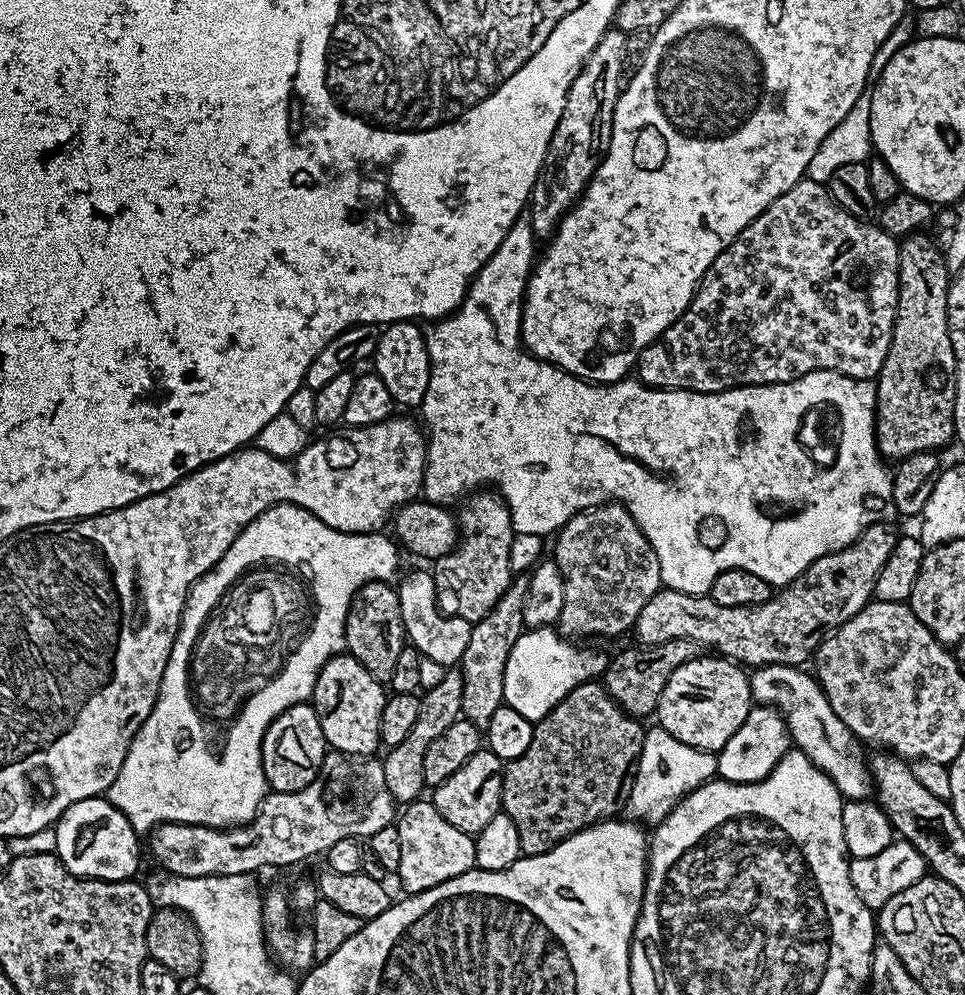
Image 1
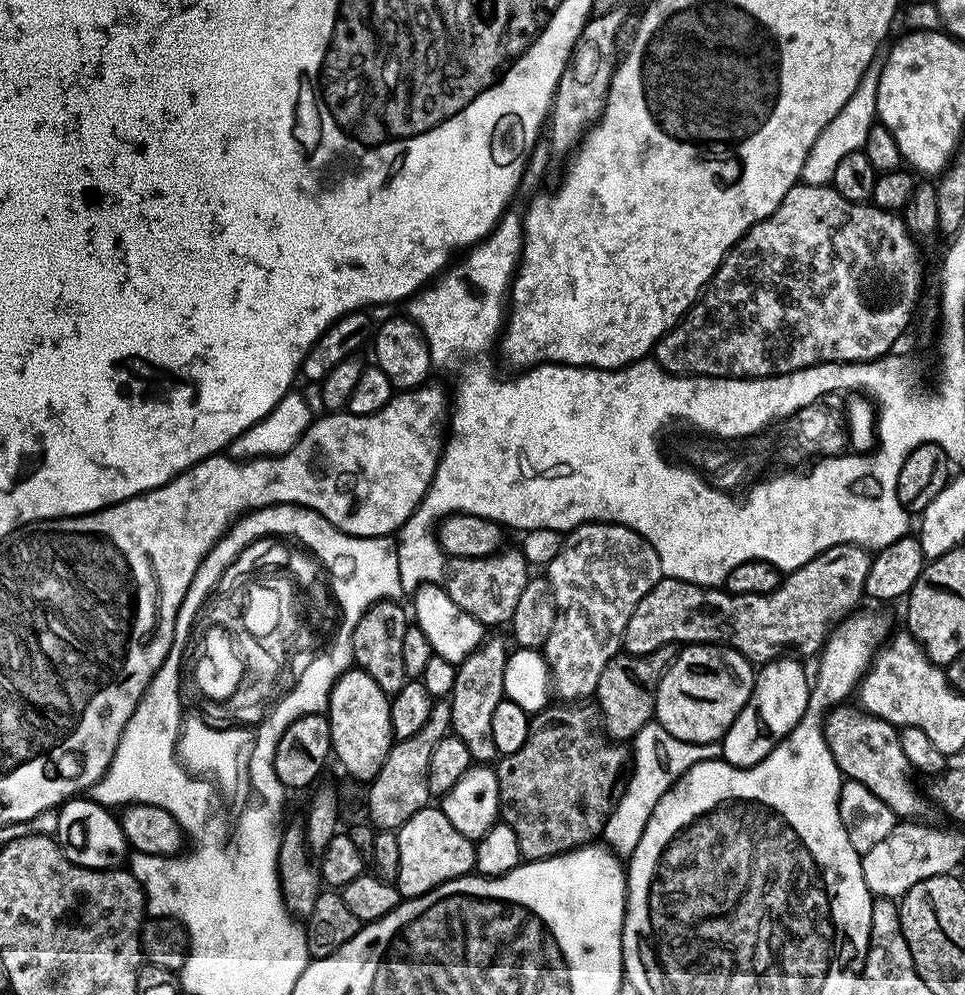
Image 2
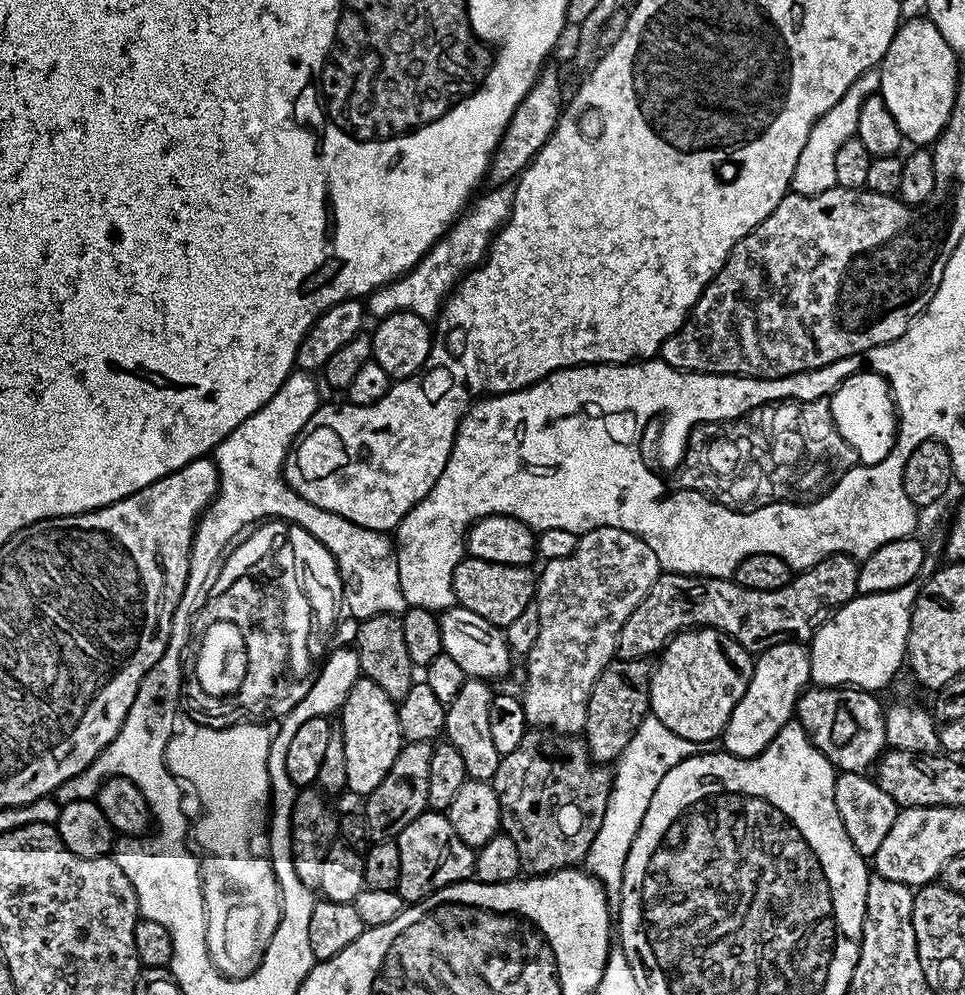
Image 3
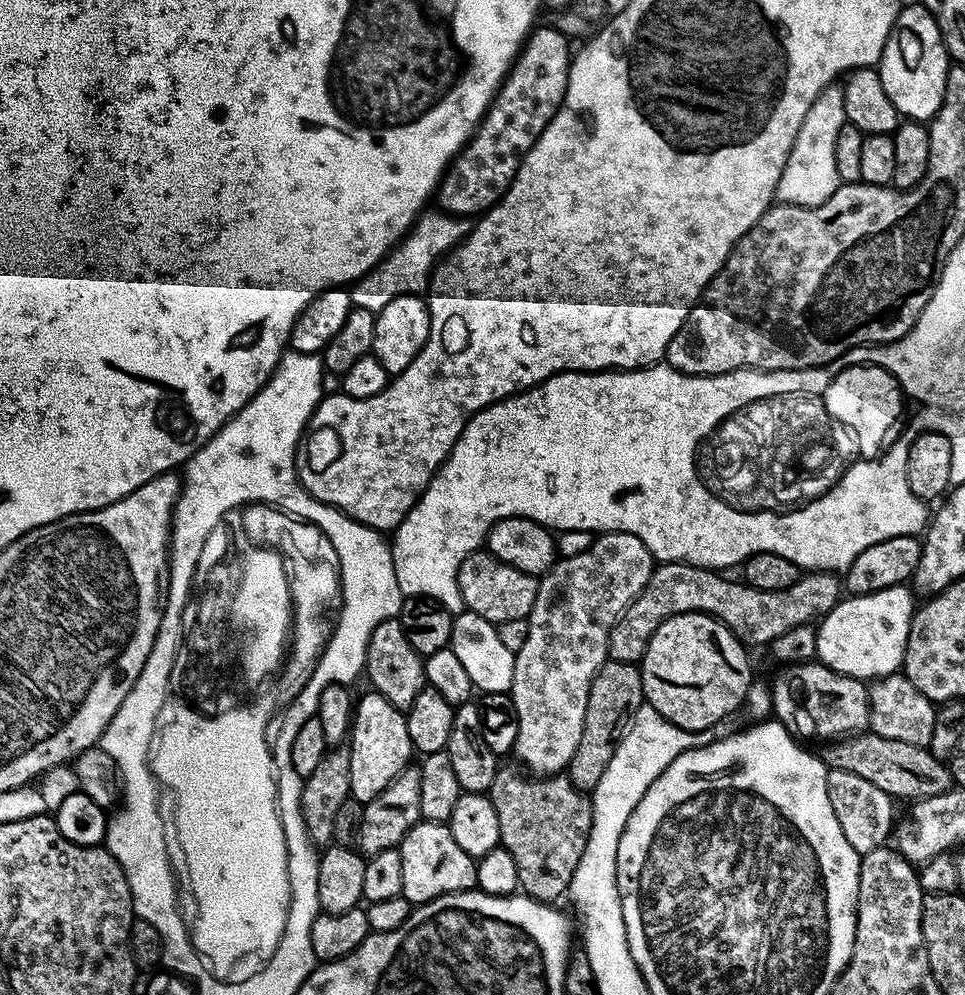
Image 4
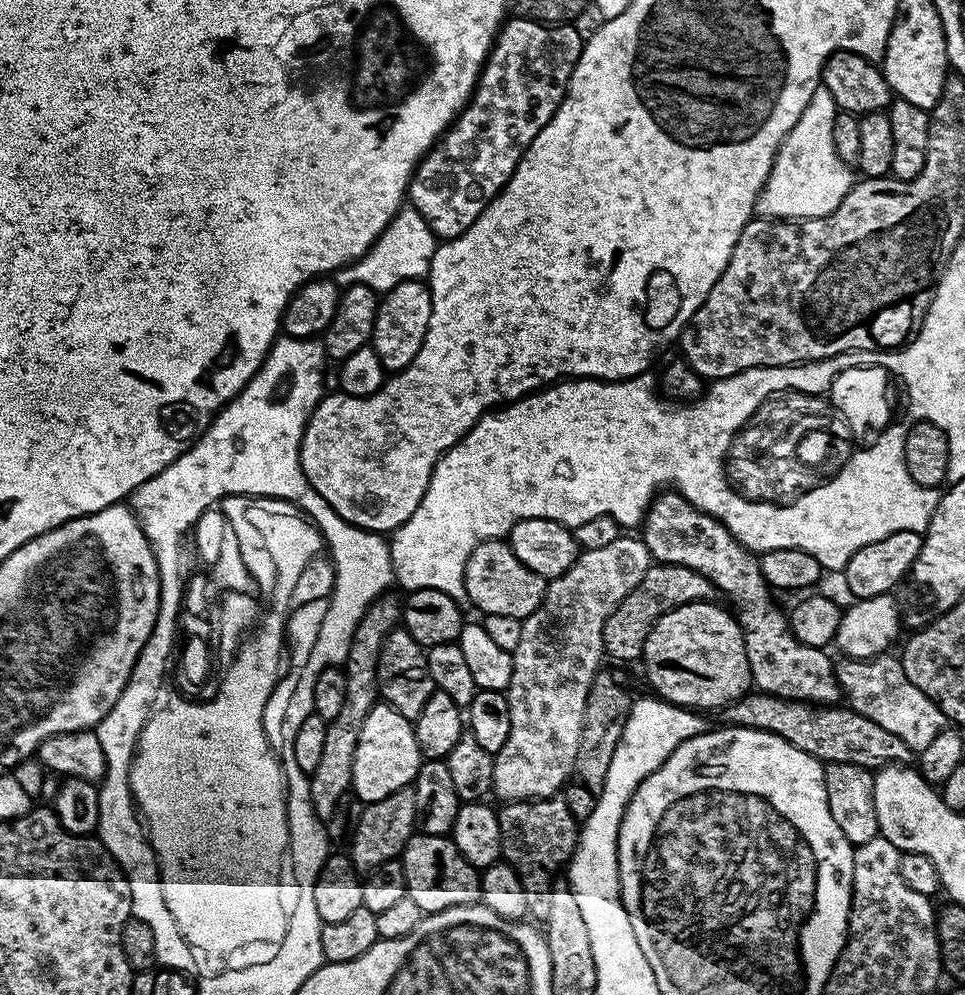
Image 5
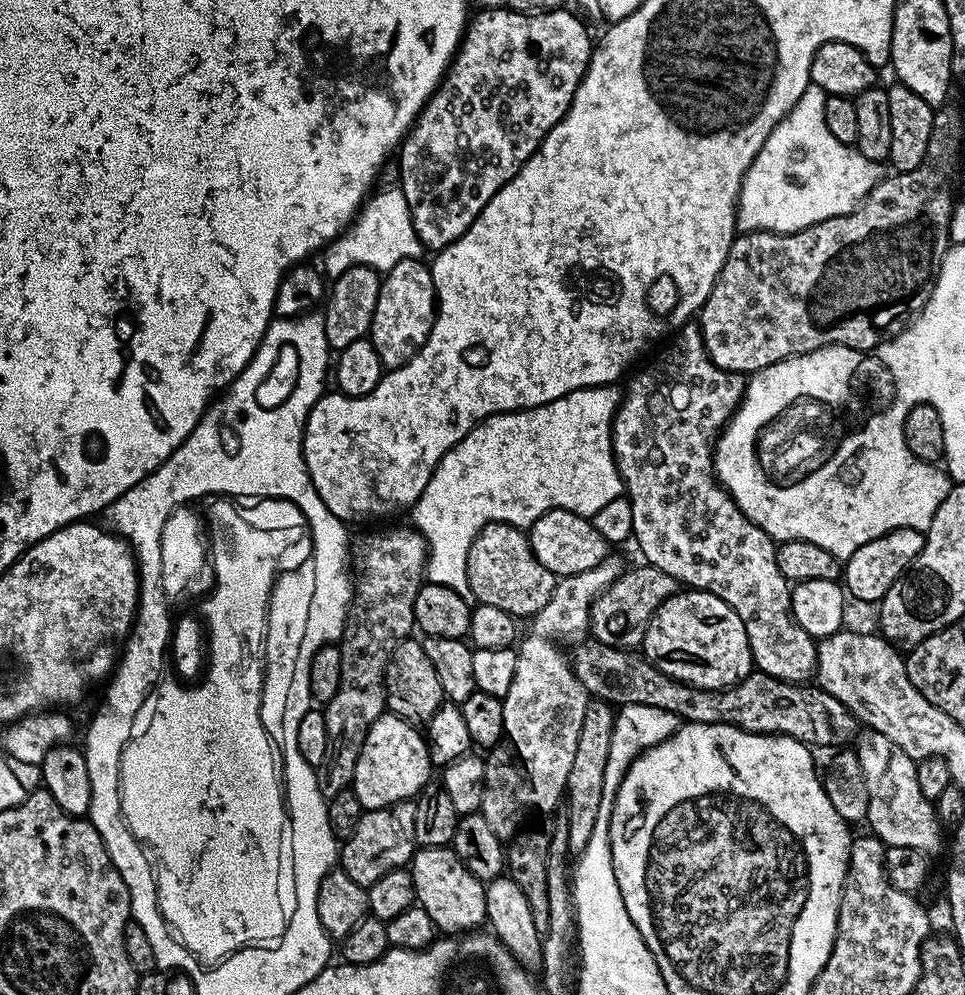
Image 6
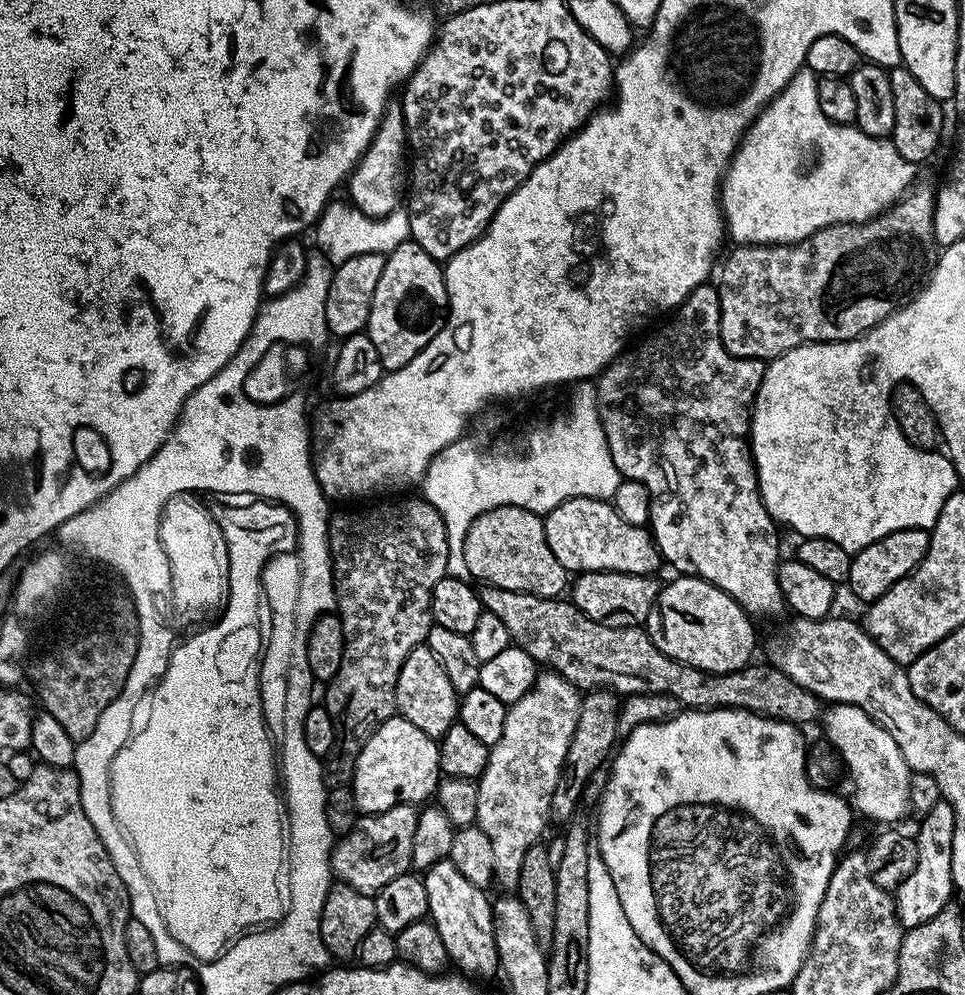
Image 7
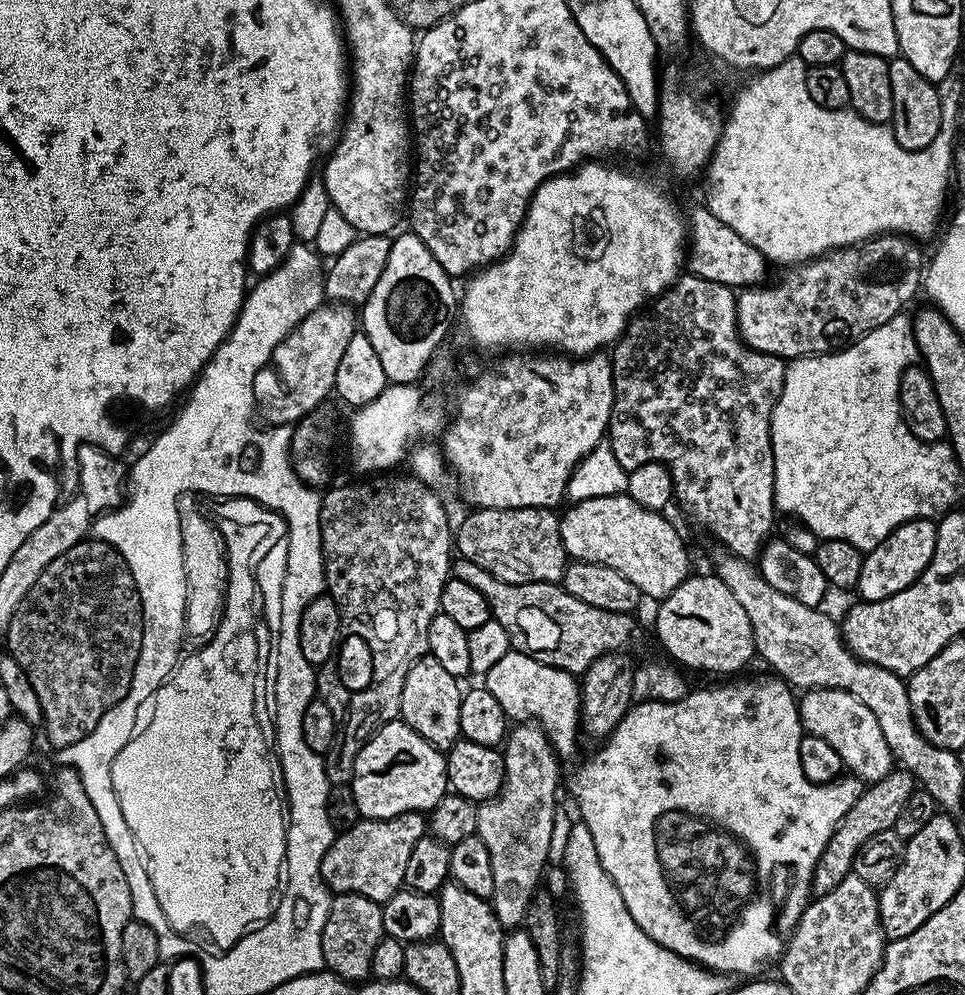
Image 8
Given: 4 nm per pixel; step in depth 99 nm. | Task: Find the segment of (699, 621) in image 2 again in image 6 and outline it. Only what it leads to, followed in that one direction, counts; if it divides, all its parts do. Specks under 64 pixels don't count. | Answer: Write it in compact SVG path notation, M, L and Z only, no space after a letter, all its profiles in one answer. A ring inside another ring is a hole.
M641 563L641 568L629 567L605 592L596 597L590 610L590 632L597 644L636 650L644 643L644 635L662 602L678 591L678 581L652 564Z

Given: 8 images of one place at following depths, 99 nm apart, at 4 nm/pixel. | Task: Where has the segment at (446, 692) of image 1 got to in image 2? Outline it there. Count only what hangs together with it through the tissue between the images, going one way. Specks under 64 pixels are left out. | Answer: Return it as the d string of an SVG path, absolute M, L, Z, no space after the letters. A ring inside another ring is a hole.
M437 699L430 710L430 718L426 718L422 725L422 730L418 730L418 734L410 734L410 738L393 743L386 754L386 762L382 762L382 770L378 770L376 779L367 785L368 816L372 819L373 829L398 830L403 824L410 822L410 818L414 818L418 810L429 807L430 754L434 754L434 746L438 746L440 739L449 735L452 727L451 709L451 699Z

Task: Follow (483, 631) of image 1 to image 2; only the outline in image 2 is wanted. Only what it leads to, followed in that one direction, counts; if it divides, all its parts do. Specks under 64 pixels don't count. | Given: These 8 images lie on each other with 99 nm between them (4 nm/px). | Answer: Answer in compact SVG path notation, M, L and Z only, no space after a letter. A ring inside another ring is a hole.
M488 638L483 644L478 645L465 660L456 665L456 677L450 697L452 702L451 731L458 738L462 738L462 742L466 742L466 750L470 750L473 761L484 766L491 765L498 756L494 746L494 734L490 734L490 726L498 702L505 699L504 671L509 655L510 648L507 648L502 641Z

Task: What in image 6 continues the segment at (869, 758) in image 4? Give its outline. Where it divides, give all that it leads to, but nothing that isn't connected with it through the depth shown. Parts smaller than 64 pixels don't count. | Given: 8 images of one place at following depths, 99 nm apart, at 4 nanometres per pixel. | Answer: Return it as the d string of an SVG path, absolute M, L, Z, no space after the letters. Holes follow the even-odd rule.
M592 638L575 645L570 659L574 674L588 691L589 697L606 700L613 706L658 706L658 710L670 710L670 714L689 724L729 724L763 736L789 736L816 750L840 750L851 745L858 736L856 715L842 706L834 694L826 694L826 690L819 686L791 684L754 670L744 680L729 688L691 688L689 684L671 680L662 674L643 655L632 650L597 644Z

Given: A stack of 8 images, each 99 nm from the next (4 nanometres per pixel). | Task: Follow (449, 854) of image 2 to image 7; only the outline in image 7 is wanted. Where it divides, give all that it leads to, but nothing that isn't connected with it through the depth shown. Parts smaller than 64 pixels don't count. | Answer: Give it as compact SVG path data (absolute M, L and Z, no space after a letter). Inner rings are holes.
M450 859L439 860L423 873L426 886L428 916L436 925L442 942L446 942L449 961L457 964L459 971L469 978L497 975L500 967L498 950L494 942L494 922L492 921L492 900L483 888L474 886L454 866Z

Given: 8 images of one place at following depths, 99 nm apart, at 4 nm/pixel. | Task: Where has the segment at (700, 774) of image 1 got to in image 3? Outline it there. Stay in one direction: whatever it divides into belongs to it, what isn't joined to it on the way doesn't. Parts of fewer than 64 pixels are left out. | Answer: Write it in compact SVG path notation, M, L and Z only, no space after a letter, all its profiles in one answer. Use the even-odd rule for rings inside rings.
M649 714L638 726L634 738L630 738L620 759L615 761L612 789L606 802L606 818L602 818L602 826L594 837L586 861L587 871L600 883L609 905L616 906L620 903L626 854L630 854L630 846L638 834L638 826L642 826L642 818L646 818L646 806L650 806L650 798L654 798L654 790L658 790L658 782L666 778L666 770L697 755L697 752L697 744L686 738L678 738L674 730L662 726L657 716Z

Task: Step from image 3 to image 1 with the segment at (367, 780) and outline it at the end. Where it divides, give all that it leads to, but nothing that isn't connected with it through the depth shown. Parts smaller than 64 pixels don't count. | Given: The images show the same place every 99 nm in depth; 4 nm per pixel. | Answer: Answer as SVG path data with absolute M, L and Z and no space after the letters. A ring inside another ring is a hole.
M347 654L330 657L318 674L310 701L322 722L322 734L329 749L351 756L372 756L375 748L381 747L378 721L386 699L384 688L354 657Z

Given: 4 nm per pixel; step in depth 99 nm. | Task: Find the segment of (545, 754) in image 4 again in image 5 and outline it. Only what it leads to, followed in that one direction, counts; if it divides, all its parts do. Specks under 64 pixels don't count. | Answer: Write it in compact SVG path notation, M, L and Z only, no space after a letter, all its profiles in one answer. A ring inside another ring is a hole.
M620 534L617 535L614 542L610 542L610 546L598 546L597 548L581 551L575 562L570 566L570 570L566 570L558 578L547 581L544 589L544 600L538 606L538 610L534 610L534 614L530 614L522 621L522 638L518 642L518 650L511 653L512 677L506 689L508 705L510 706L510 734L506 738L502 750L495 753L492 761L494 766L492 792L495 795L500 795L501 801L547 800L549 796L555 796L563 789L564 783L567 782L574 766L574 754L578 754L578 738L582 734L582 714L586 710L586 694L590 690L596 673L601 671L602 668L600 656L605 655L604 623L606 618L610 618L612 611L622 602L622 598L626 598L626 594L630 594L630 590L634 590L634 586L638 586L638 582L642 582L646 570L651 568L653 563L652 556L648 553L648 548L644 545L643 539L636 537L635 540L632 534Z

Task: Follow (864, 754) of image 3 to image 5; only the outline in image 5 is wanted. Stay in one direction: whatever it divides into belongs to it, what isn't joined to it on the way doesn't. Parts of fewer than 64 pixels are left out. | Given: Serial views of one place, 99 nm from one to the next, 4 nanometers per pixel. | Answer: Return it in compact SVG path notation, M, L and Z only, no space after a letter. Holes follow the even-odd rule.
M664 490L653 499L652 505L648 507L648 512L642 521L643 528L642 539L653 561L674 566L686 566L690 570L702 574L711 582L717 593L725 592L737 604L734 612L740 621L741 628L744 629L746 658L750 662L753 685L759 691L768 692L771 696L787 700L802 700L805 704L817 706L832 706L841 699L842 693L840 684L836 681L834 660L827 656L829 653L825 649L806 646L792 633L792 629L788 626L788 616L785 613L780 613L779 606L772 601L773 593L762 578L759 559L733 538L730 530L726 530L726 526L721 520L715 520L713 516L698 511L679 492Z

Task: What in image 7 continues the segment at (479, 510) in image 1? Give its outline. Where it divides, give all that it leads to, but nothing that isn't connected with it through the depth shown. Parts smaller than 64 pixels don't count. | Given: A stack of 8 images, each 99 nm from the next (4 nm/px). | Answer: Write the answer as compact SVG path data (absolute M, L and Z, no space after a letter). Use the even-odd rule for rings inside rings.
M491 508L481 514L468 527L468 533L464 539L464 566L467 575L473 581L481 580L481 585L511 592L529 592L531 596L556 598L563 593L560 591L564 587L565 591L570 584L568 569L562 566L562 562L558 562L558 558L554 558L554 550L550 550L546 542L543 519L535 512L527 512L525 508Z

